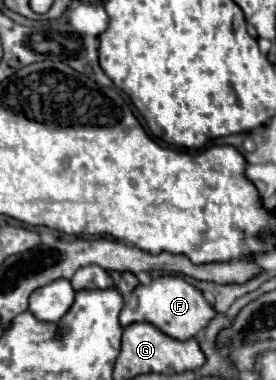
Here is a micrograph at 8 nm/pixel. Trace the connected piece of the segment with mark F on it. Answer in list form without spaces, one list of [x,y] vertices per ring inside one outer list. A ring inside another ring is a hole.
[[[159,276],[151,280],[151,284],[147,286],[139,284],[127,296],[121,316],[119,316],[119,324],[125,328],[133,322],[149,322],[171,338],[189,340],[197,336],[209,324],[213,316],[215,316],[213,306],[209,306],[203,294],[197,288],[193,288],[189,282],[185,282],[181,276]]]

